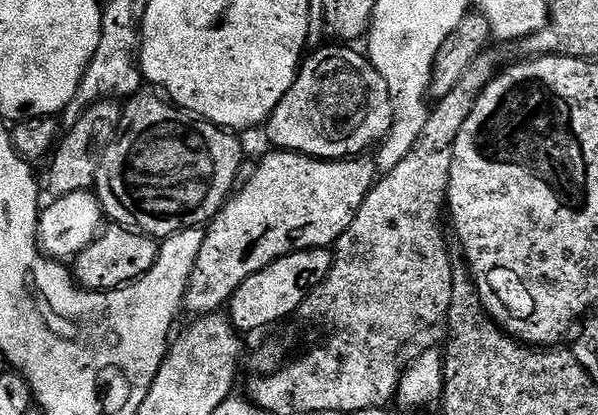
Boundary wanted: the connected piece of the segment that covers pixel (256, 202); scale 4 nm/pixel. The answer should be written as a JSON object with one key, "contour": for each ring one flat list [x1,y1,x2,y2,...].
{"contour":[[270,150,270,153,259,162,258,169,251,174,250,181,248,181,246,185,243,183,241,187,231,195,230,199,223,204,222,211,210,221,208,227,205,229,206,237,200,246,200,254,196,258,194,273,190,276,190,281,186,287,186,299,184,301,185,311,187,313,189,311,194,312,193,315,195,317,209,316,217,313,219,309,221,309,218,307,220,307,221,304,223,307,245,280,252,278,252,274,264,270,272,262,276,262,280,258,284,258,288,254,299,252,300,250,308,250,309,248,330,248,331,246,337,245,340,237,348,230,348,226,352,226,352,222,356,218,360,206,364,206,364,198,368,198,368,194,374,189,375,183,379,179,380,173,375,161,371,159,371,157,369,160,368,157,369,155,363,154,348,160,317,160,316,158,305,156,299,152]]}

